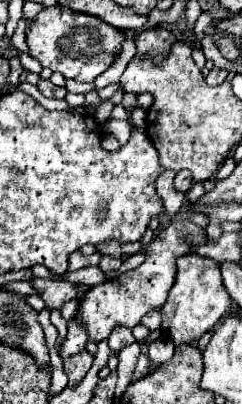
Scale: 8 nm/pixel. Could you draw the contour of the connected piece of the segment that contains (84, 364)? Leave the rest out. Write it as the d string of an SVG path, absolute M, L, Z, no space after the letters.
M83 350L77 356L71 356L69 360L65 360L65 374L69 378L67 386L75 388L83 380L83 376L91 368L91 364L93 364L93 356L87 350Z

